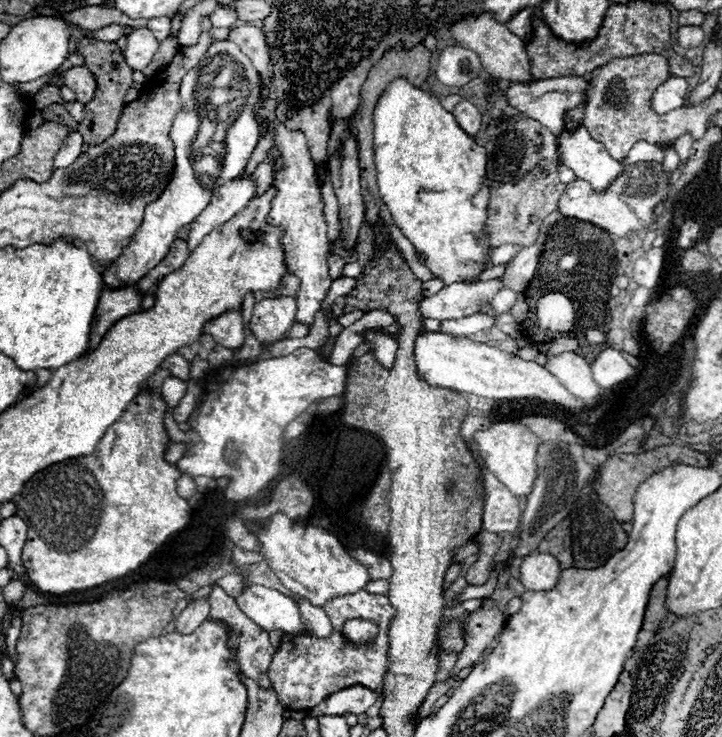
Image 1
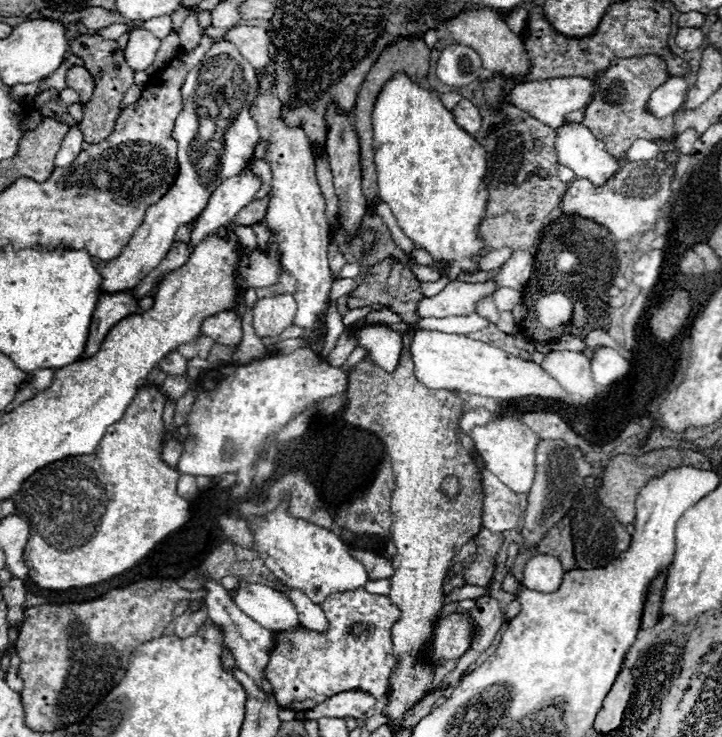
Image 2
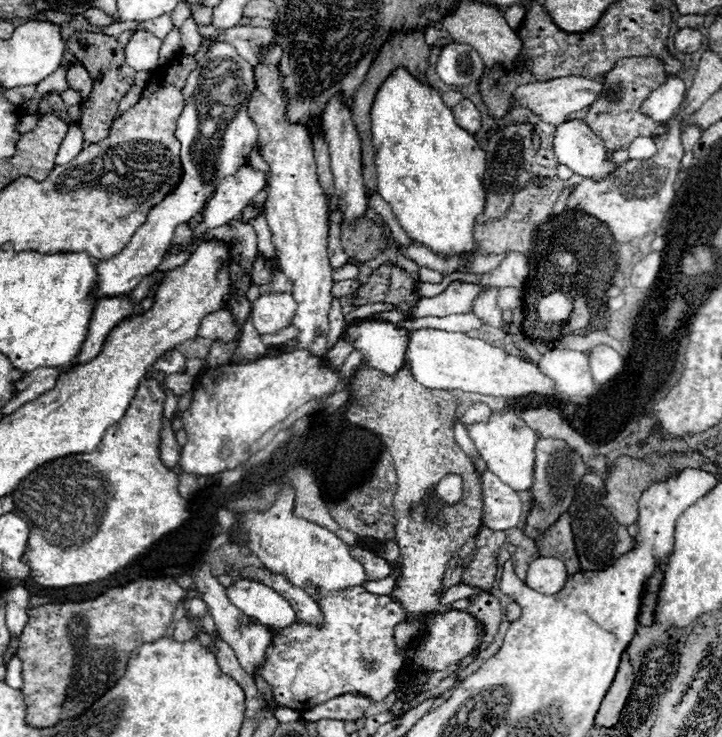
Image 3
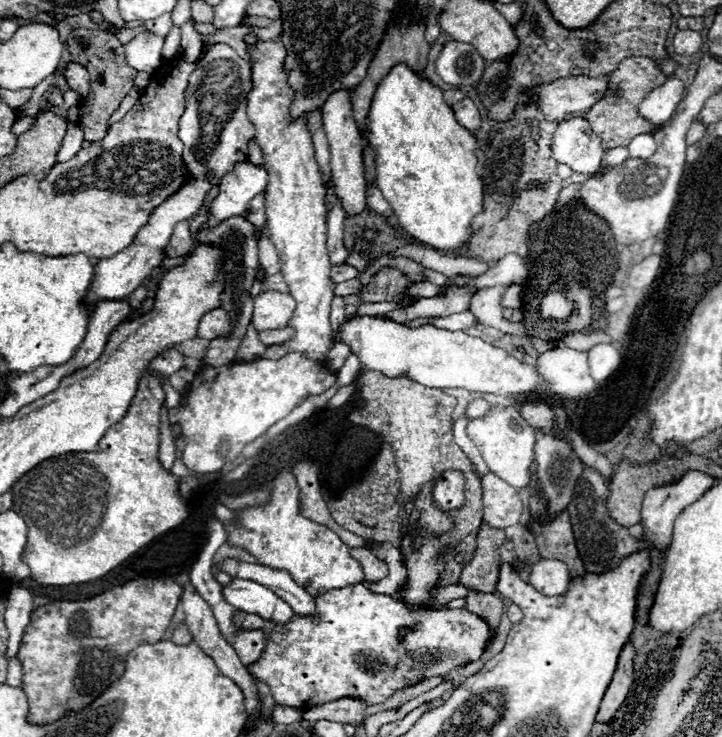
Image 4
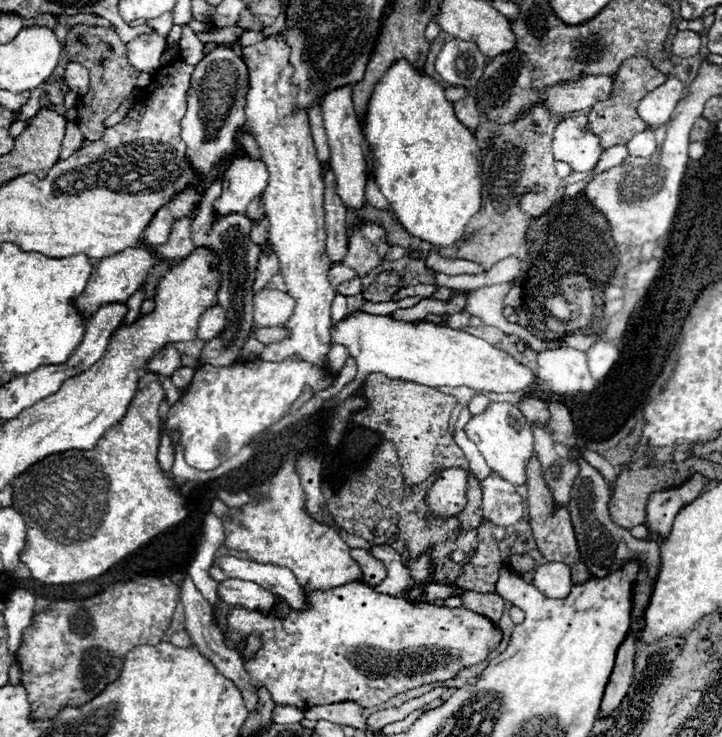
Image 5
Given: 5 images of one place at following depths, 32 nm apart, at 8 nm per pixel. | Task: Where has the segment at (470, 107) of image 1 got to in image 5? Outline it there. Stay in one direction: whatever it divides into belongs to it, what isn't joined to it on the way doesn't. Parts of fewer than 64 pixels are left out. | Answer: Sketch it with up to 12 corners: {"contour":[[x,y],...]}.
{"contour":[[472,96],[454,102],[458,120],[476,130],[478,104]]}

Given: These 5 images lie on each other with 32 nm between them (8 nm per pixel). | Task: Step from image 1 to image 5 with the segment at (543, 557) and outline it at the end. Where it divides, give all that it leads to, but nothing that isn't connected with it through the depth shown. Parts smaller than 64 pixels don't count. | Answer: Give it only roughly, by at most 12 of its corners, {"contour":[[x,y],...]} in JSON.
{"contour":[[566,564],[534,568],[534,586],[550,598],[566,598],[572,574]]}

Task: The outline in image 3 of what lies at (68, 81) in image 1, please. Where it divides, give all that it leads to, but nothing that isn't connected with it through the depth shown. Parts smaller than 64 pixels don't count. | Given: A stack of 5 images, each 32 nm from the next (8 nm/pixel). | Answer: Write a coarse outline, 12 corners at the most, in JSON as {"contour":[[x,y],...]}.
{"contour":[[70,64],[68,86],[86,100],[92,80],[84,66]]}

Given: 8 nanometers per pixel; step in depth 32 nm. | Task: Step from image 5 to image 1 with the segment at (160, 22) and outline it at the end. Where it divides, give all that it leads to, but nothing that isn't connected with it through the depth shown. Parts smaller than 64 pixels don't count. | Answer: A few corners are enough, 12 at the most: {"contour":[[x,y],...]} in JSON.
{"contour":[[168,16],[152,18],[146,28],[158,41],[169,36],[171,20]]}

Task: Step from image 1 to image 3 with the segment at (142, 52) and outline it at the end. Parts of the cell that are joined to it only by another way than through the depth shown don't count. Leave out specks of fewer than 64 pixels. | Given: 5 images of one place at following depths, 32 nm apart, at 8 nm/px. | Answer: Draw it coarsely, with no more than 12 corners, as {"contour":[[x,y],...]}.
{"contour":[[138,30],[126,44],[126,62],[148,72],[158,64],[161,39]]}

